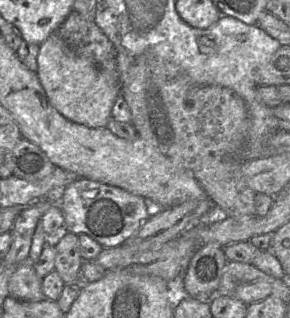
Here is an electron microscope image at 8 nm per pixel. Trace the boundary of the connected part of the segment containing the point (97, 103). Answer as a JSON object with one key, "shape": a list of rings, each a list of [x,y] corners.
{"shape":[[[57,32],[52,33],[41,45],[39,49],[39,54],[37,57],[37,64],[38,64],[38,69],[36,71],[36,74],[39,78],[39,81],[46,93],[47,99],[50,102],[50,104],[66,119],[69,121],[72,121],[74,123],[89,127],[89,128],[104,128],[106,127],[109,119],[111,118],[111,110],[114,105],[115,100],[117,97],[120,95],[120,82],[119,82],[119,77],[118,77],[118,71],[117,71],[117,76],[115,79],[115,75],[113,72],[100,72],[100,69],[98,66],[95,64],[95,62],[87,56],[84,55],[79,55],[72,51],[61,39],[61,37],[57,34]]]}

